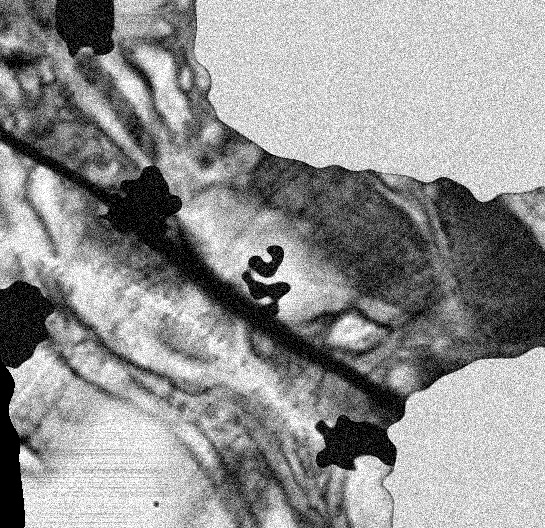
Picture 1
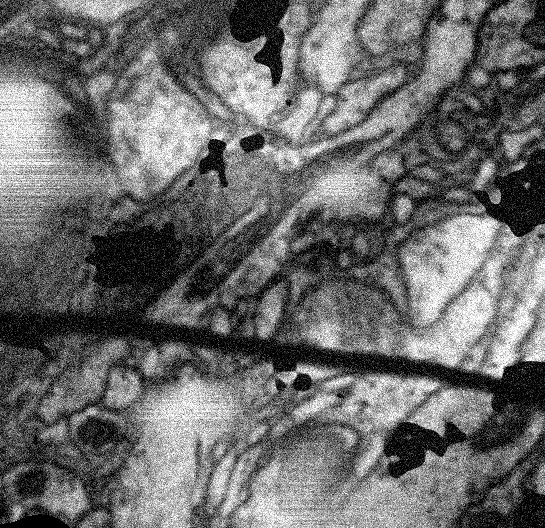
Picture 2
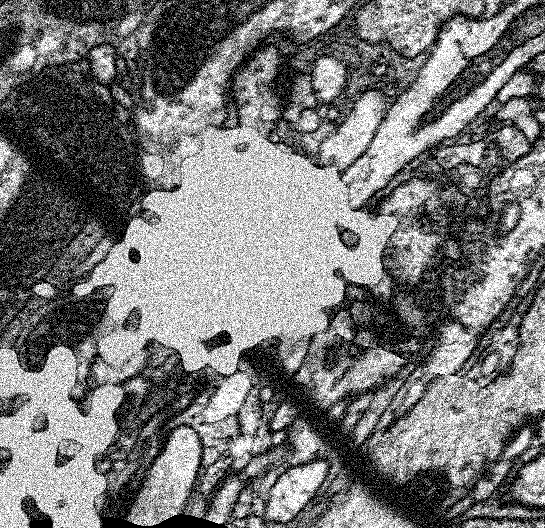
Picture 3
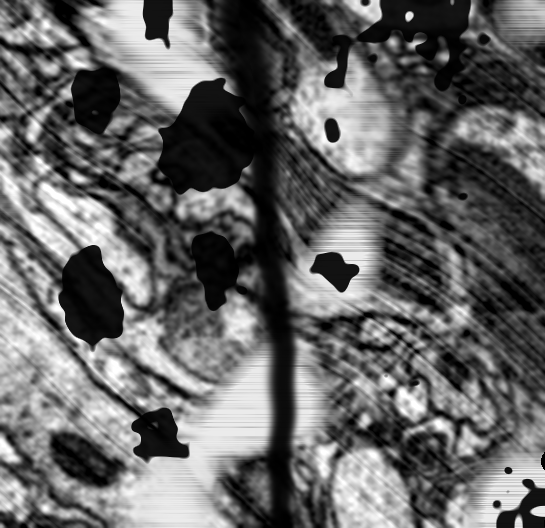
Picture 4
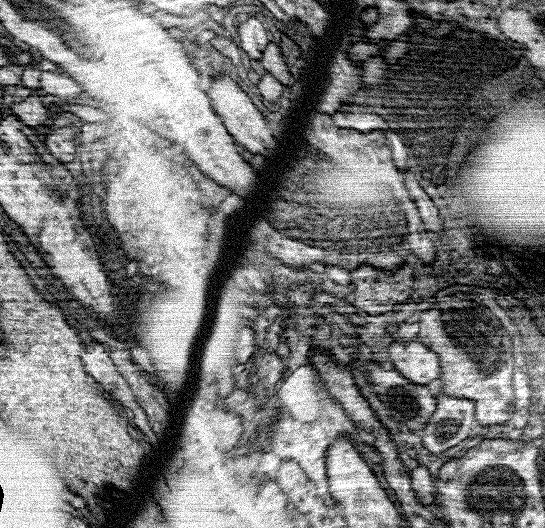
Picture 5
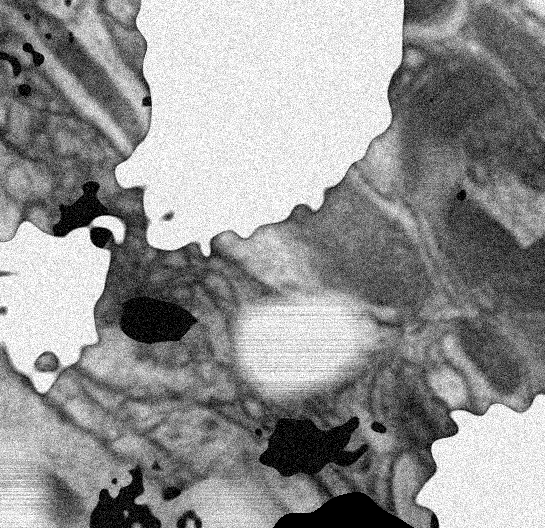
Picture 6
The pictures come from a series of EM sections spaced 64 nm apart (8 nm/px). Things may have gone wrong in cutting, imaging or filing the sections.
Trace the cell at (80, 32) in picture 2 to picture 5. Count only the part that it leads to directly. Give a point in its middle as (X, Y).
(396, 14)

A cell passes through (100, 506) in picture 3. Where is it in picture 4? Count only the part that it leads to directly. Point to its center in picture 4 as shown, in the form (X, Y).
(432, 527)

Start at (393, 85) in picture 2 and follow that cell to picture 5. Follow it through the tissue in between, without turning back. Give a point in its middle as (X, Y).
(246, 122)

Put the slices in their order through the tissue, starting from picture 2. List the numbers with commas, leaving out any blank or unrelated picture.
2, 4, 1, 6, 3, 5

